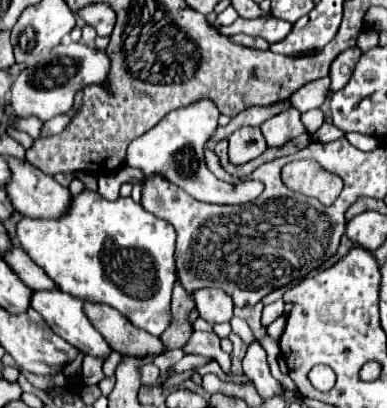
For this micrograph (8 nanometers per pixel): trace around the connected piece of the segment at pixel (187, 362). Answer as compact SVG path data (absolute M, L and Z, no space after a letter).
M185 355L185 357L183 357L179 363L171 365L171 369L169 369L167 377L171 375L171 371L189 371L189 369L195 369L195 367L203 367L203 365L207 365L207 363L211 363L211 359L209 359L209 357L199 357L199 355Z

